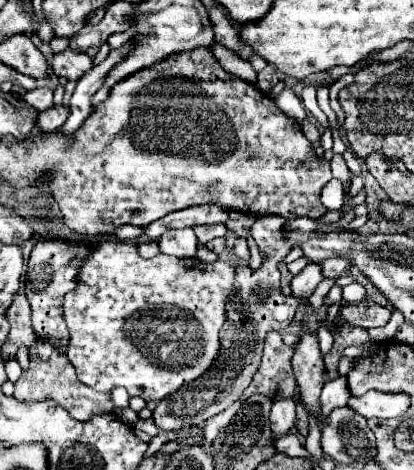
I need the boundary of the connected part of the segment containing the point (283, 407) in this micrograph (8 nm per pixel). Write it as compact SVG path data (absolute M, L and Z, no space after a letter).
M292 397L276 399L270 411L270 429L276 437L286 435L296 421L296 403Z

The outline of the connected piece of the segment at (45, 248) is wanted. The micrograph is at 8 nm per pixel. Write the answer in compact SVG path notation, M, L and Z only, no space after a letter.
M50 239L50 241L40 241L34 247L30 261L28 261L26 297L32 307L32 329L36 331L38 337L60 341L56 345L62 349L68 345L68 327L62 317L62 301L64 301L64 295L76 287L78 269L86 253L88 249L84 245L66 245L66 241Z

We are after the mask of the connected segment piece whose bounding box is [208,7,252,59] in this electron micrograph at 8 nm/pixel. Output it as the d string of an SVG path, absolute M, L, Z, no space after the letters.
M210 7L208 15L210 15L210 23L212 23L212 29L214 29L216 41L222 43L222 45L226 45L230 51L238 53L242 59L248 59L252 51L250 51L248 45L244 45L242 41L238 41L236 27L230 23L230 19L226 17L226 13L220 7Z

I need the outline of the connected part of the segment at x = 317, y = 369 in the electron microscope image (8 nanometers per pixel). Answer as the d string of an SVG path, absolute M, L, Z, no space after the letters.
M302 325L300 337L298 337L298 345L294 349L294 357L292 357L292 367L294 367L294 375L300 387L300 395L302 401L306 405L308 411L314 411L316 417L320 413L320 391L326 379L326 369L324 369L324 361L318 349L318 339L316 333L310 331L306 325Z

